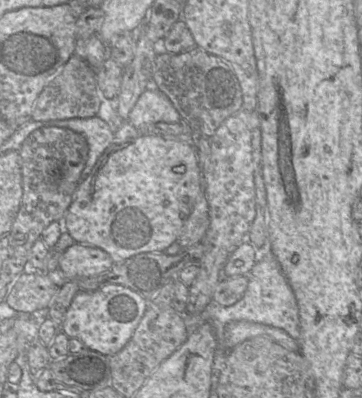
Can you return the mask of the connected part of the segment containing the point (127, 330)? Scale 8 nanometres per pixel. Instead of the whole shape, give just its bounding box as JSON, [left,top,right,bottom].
[60,284,150,356]

